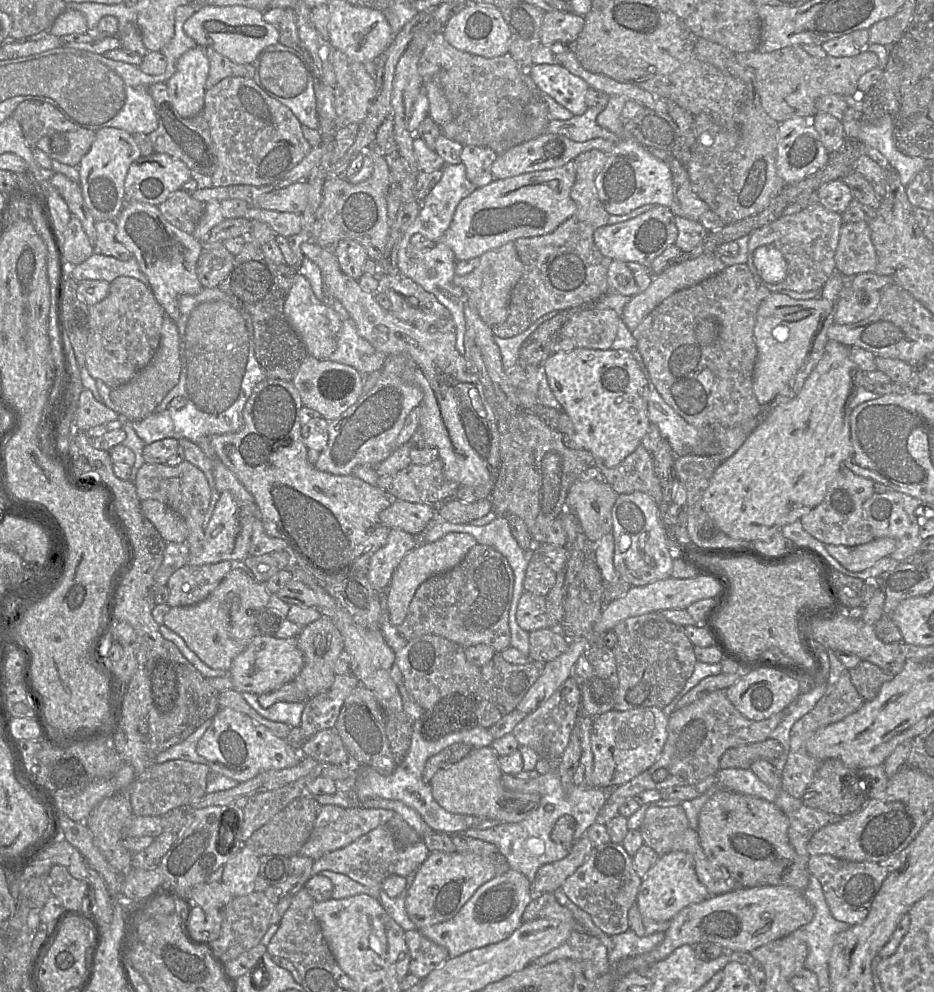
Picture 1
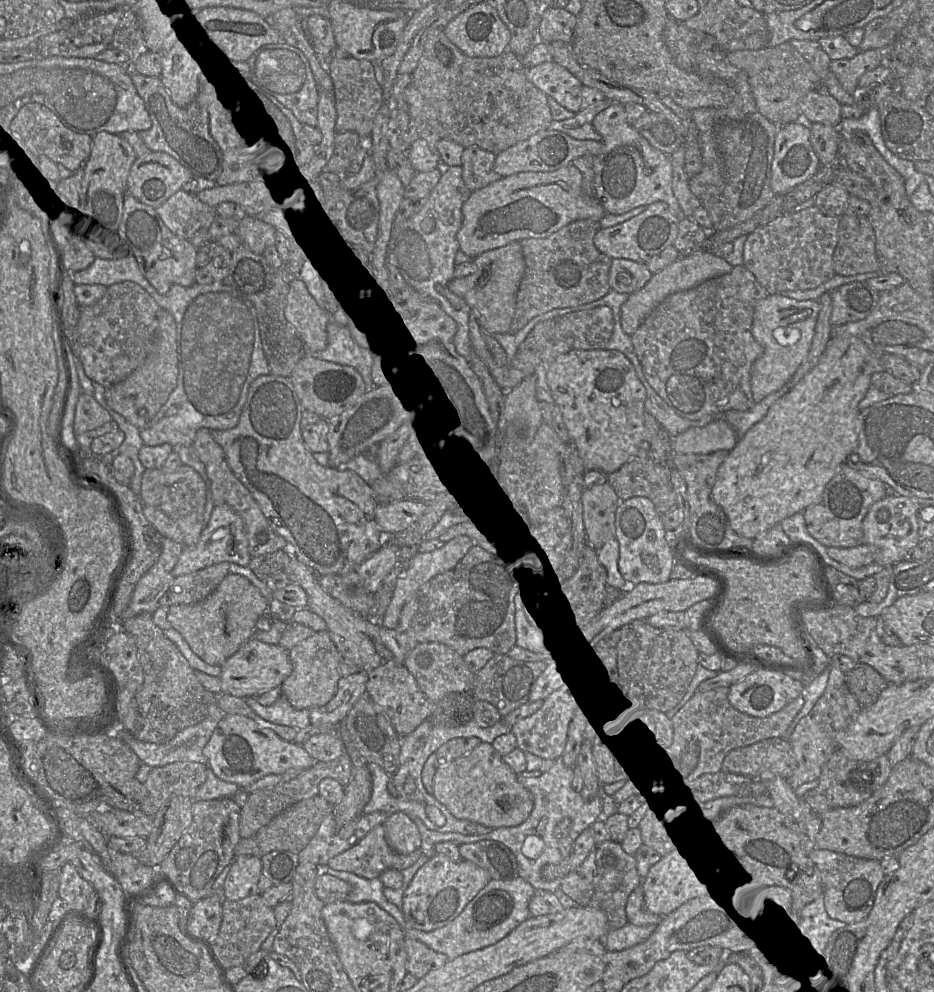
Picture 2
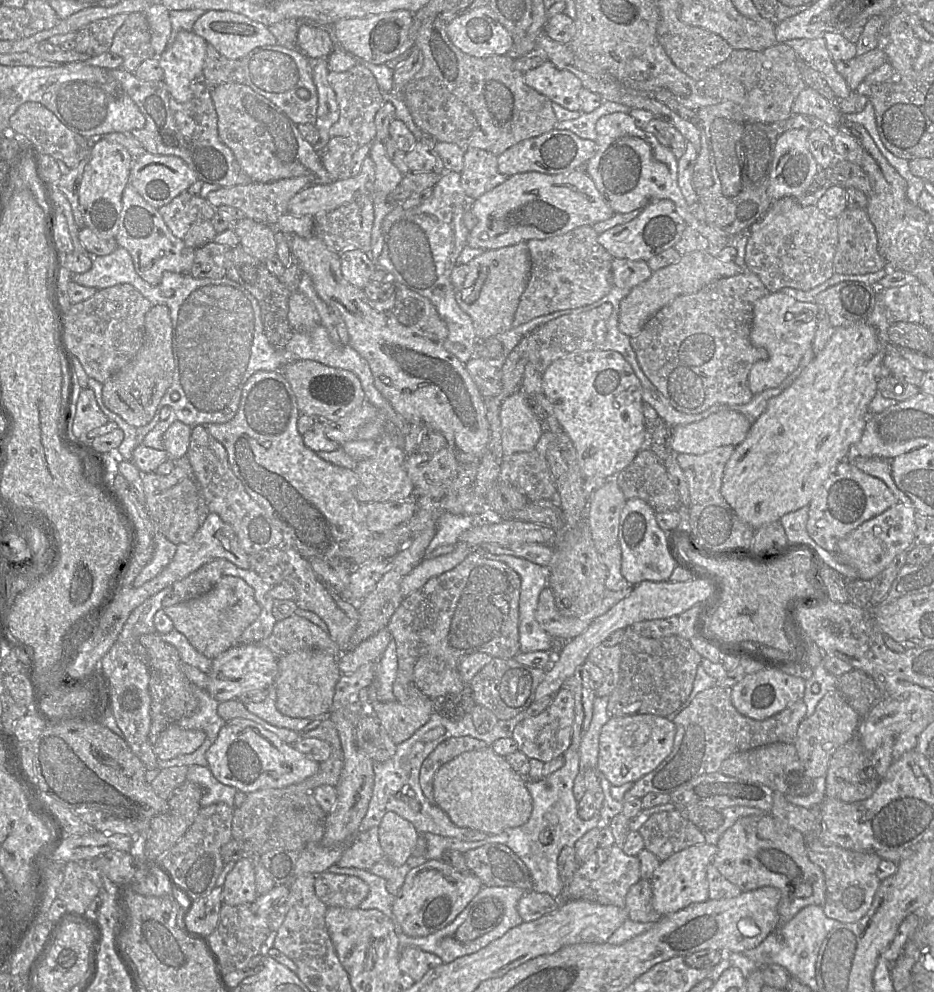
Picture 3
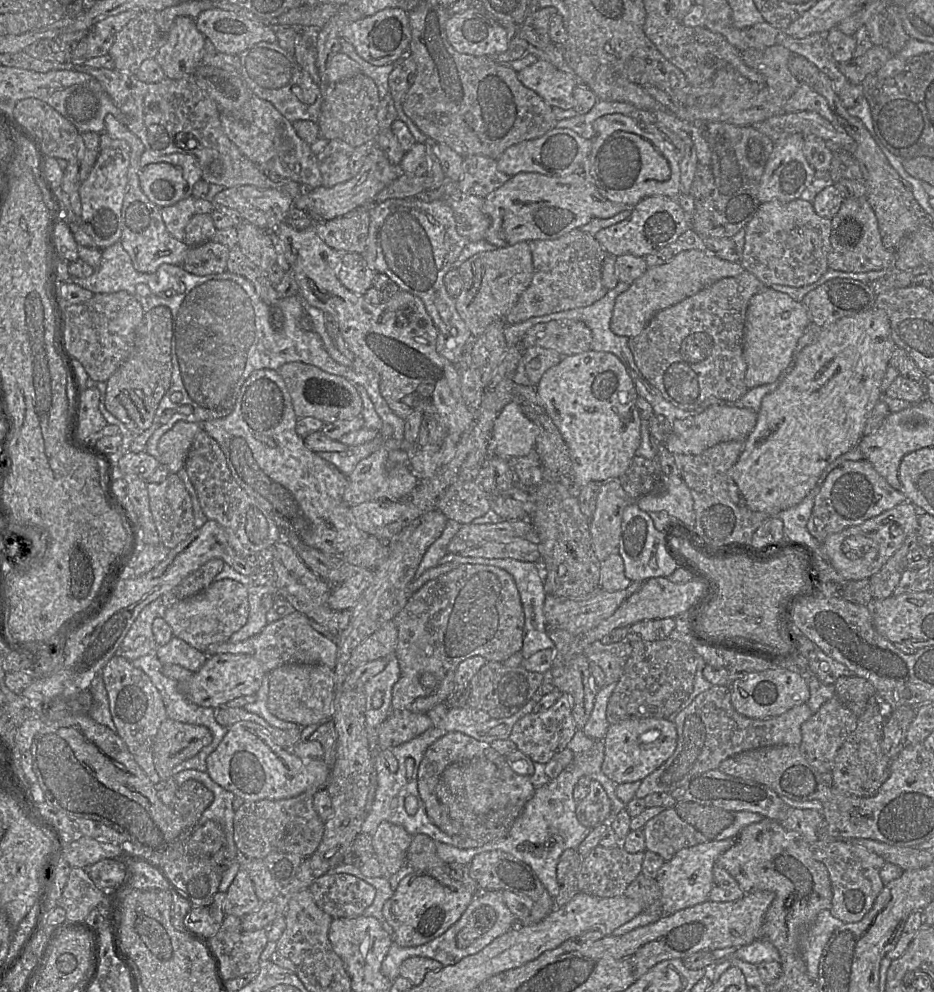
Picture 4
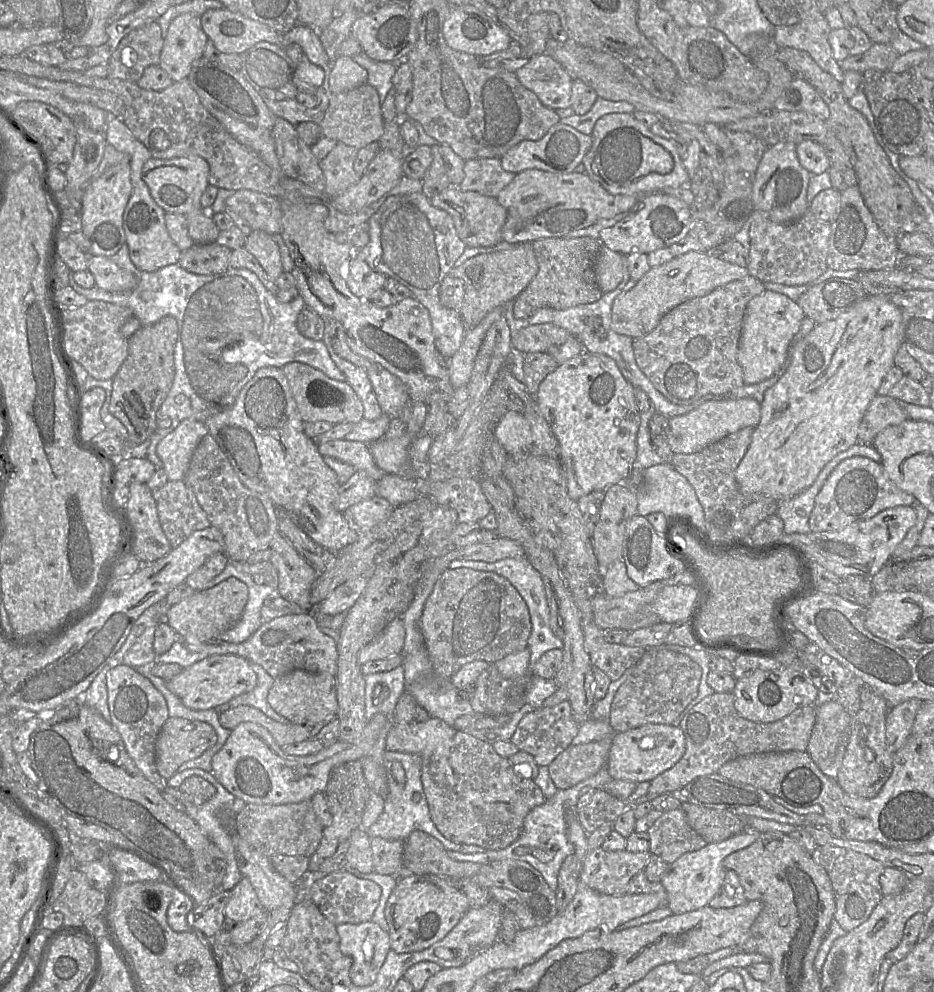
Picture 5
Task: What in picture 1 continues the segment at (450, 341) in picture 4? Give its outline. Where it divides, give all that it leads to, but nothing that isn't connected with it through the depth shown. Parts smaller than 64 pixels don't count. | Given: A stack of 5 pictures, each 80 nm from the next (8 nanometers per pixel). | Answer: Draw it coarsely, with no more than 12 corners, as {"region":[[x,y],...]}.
{"region":[[449,164],[398,244],[397,268],[433,294],[464,355],[464,304],[450,287],[453,251],[442,242],[471,194],[464,164]]}

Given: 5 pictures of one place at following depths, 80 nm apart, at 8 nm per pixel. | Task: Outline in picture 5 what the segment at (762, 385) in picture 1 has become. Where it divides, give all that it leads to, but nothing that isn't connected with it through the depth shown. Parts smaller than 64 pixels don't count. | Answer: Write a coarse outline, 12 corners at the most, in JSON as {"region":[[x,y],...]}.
{"region":[[765,290],[748,302],[737,351],[745,385],[782,368],[805,317]]}

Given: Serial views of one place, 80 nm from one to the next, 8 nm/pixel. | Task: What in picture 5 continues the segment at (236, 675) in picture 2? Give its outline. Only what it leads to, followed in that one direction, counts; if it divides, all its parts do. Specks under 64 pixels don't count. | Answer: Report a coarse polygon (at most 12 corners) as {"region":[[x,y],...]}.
{"region":[[237,655],[183,668],[166,685],[192,710],[252,691],[257,676]]}

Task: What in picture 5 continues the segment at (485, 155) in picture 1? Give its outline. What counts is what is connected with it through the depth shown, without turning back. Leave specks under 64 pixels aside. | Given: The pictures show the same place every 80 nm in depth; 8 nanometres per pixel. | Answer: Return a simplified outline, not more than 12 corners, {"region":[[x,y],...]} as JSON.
{"region":[[500,158],[470,159],[458,188],[496,198],[515,175]]}

